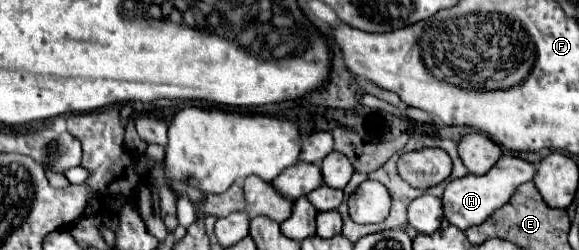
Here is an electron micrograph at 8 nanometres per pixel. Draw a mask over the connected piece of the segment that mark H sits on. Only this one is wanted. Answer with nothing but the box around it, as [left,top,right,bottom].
[443,156,535,230]

